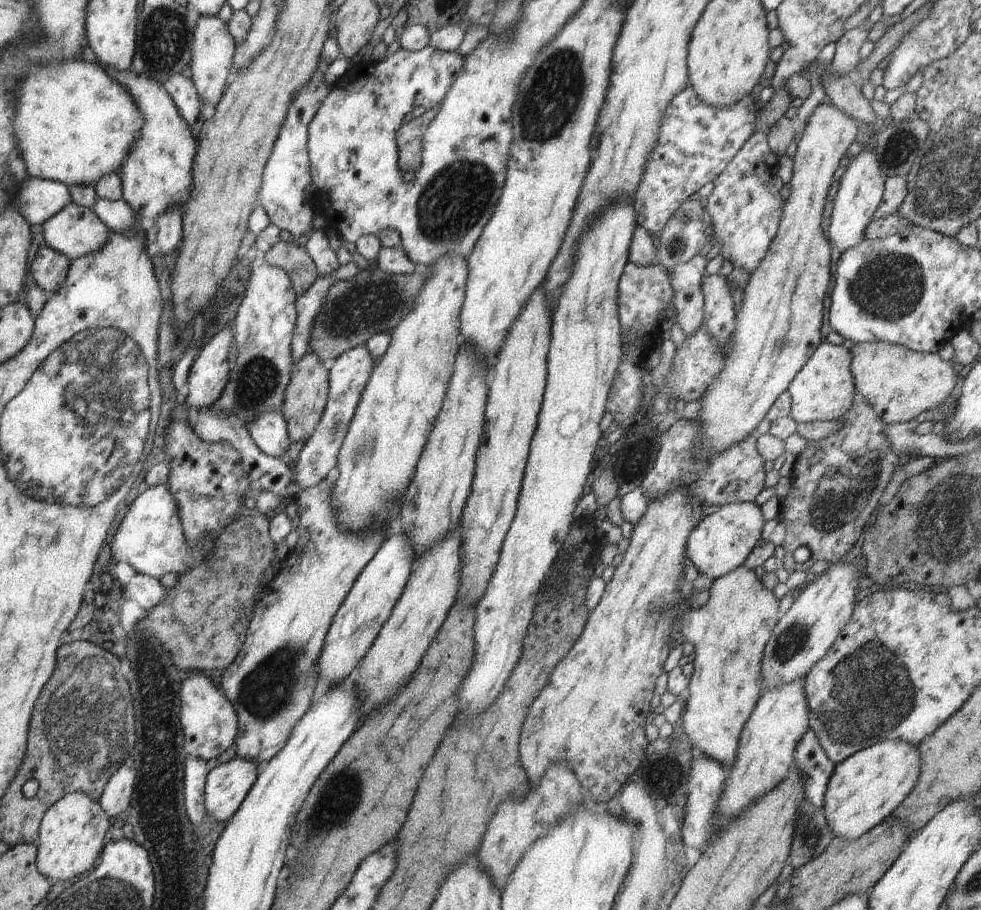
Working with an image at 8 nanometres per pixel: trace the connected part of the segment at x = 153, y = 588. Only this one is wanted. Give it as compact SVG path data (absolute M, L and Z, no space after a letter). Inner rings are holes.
M136 573L129 582L122 586L122 596L125 600L134 600L144 610L161 603L165 590L158 578L152 578L142 573Z

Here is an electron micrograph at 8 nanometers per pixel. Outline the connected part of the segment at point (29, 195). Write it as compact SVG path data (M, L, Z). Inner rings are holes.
M28 175L17 192L17 209L32 224L42 224L53 214L72 203L69 187L64 183Z

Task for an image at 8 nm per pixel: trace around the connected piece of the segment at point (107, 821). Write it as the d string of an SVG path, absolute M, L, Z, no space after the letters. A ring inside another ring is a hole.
M80 791L68 793L55 802L42 817L36 846L38 872L52 882L72 880L74 876L88 872L102 852L104 838L111 823L112 818L98 802Z

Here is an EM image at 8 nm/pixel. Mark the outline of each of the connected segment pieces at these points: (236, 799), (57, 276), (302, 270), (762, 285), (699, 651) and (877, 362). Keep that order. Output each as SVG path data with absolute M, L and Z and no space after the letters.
M235 757L227 763L220 763L207 774L205 780L205 809L210 820L224 822L240 808L248 791L254 786L258 768L252 761Z
M40 247L30 262L30 272L36 284L49 295L57 291L66 280L70 258L52 247Z
M280 239L265 252L265 262L279 266L289 276L296 296L304 294L319 277L316 265L304 246Z
M824 100L819 103L812 114L810 114L801 138L797 142L797 151L793 156L793 175L789 180L790 183L790 195L785 201L783 208L783 215L779 224L779 229L777 230L777 235L773 238L770 248L764 257L764 260L760 263L760 266L750 274L750 280L747 287L744 289L744 301L742 302L742 307L736 313L736 328L730 339L728 348L725 349L725 367L724 370L719 374L719 377L713 382L713 385L709 388L707 393L701 398L702 399L702 410L698 415L696 420L701 424L701 429L703 430L703 445L702 452L706 455L713 453L714 451L721 451L728 448L732 443L741 441L755 432L756 427L762 419L768 414L770 407L776 402L776 399L783 393L787 391L792 380L796 374L804 368L808 359L814 354L817 346L820 346L822 342L822 334L820 333L820 328L822 326L822 310L824 310L824 305L822 302L824 296L826 296L826 290L828 290L828 284L830 284L830 244L828 242L828 237L826 236L824 229L822 228L822 216L824 216L823 208L826 206L828 194L828 188L832 184L832 176L838 167L840 166L840 160L843 156L847 155L847 150L849 146L854 142L858 134L858 124L853 121L843 110L840 110L834 103L830 100Z
M742 565L713 580L706 604L699 609L687 609L679 624L684 642L690 642L695 648L694 671L689 680L690 696L681 711L682 726L693 748L716 759L724 769L734 762L741 730L765 687L761 677L761 658L780 617L779 600L773 590L764 587L754 570Z
M888 341L854 343L851 351L851 373L854 377L858 397L870 403L873 411L887 425L905 423L915 419L922 412L935 410L956 386L957 374L953 364L944 361L938 353L921 353L910 350L907 346L897 345Z

